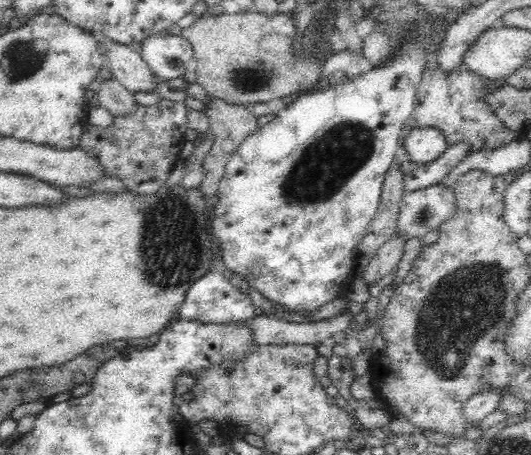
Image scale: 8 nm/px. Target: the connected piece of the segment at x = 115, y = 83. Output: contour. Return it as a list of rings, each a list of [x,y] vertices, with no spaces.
[[[113,77],[112,80],[101,83],[96,92],[100,106],[105,108],[113,117],[128,116],[137,111],[137,102],[126,87]]]

